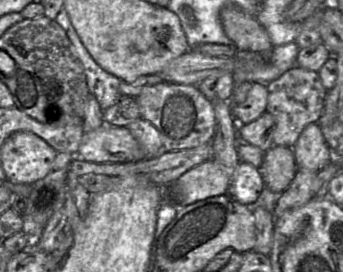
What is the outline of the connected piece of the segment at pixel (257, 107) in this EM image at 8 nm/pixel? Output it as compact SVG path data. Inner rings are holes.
M254 83L241 103L231 102L231 111L235 121L245 125L257 120L266 112L268 90L263 83Z

